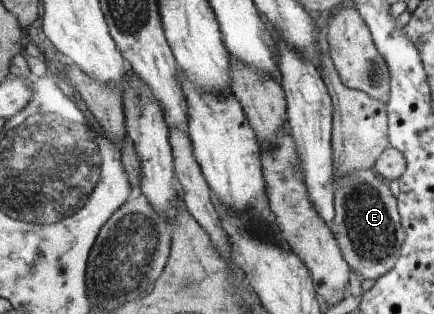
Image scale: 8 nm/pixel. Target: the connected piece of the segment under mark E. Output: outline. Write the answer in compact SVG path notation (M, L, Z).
M358 170L337 180L333 203L334 218L329 227L347 266L361 280L381 277L394 265L405 240L401 216L395 210L395 198L389 188L373 172Z

